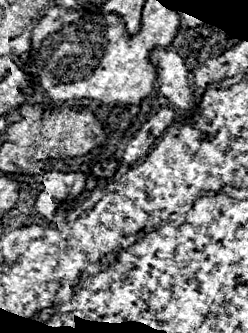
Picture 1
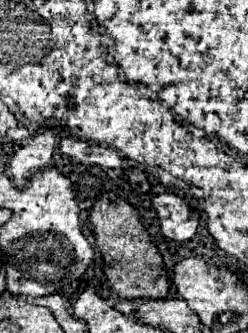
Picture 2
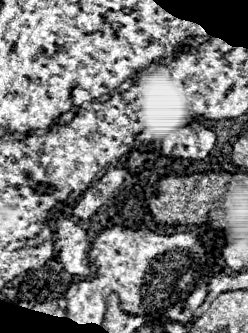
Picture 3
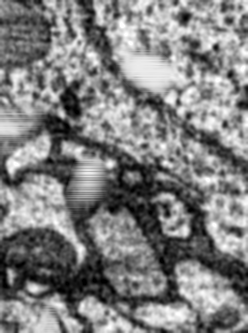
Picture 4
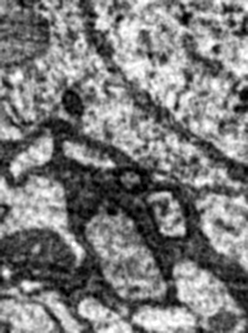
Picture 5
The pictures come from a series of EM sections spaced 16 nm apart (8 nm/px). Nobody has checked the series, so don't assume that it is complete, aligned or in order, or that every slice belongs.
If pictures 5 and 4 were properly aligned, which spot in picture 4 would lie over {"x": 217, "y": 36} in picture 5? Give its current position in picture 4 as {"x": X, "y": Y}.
{"x": 216, "y": 35}

